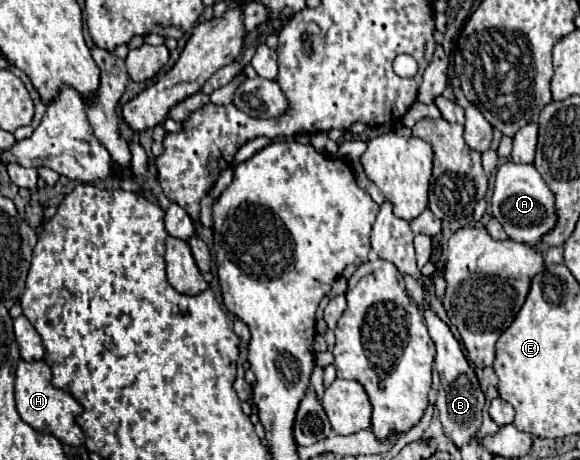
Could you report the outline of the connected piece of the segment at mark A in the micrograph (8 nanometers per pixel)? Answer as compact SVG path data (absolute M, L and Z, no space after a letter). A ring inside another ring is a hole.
M507 160L503 166L499 166L493 184L491 210L511 240L529 246L537 246L541 236L557 224L555 198L533 164L515 164Z

